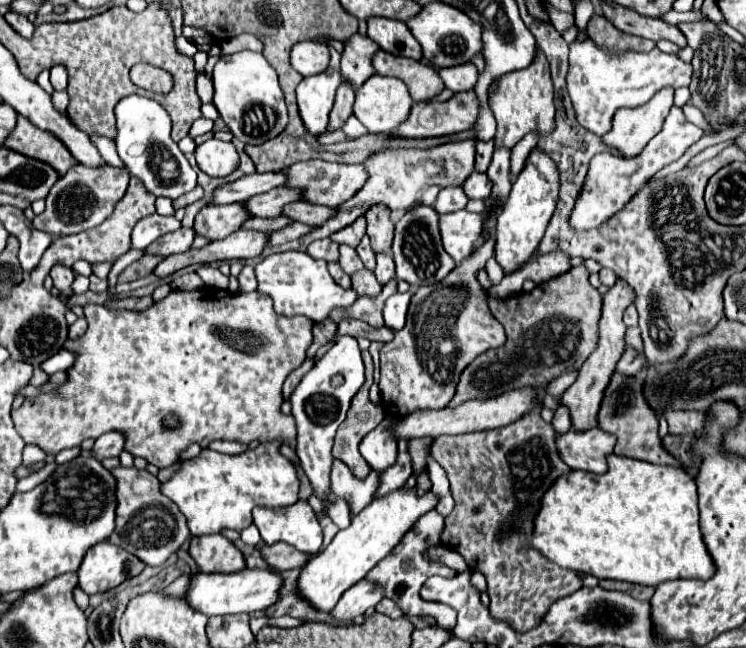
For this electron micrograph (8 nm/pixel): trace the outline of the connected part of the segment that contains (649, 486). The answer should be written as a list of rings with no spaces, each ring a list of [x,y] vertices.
[[[608,456],[608,472],[606,474],[592,474],[592,472],[582,472],[582,470],[572,470],[568,474],[564,474],[562,478],[558,478],[550,490],[544,494],[542,498],[542,508],[534,520],[534,548],[538,548],[548,560],[552,560],[554,564],[568,568],[568,570],[576,570],[576,572],[584,572],[590,576],[596,576],[598,580],[622,580],[622,582],[630,582],[630,584],[642,584],[642,586],[658,586],[660,582],[666,580],[678,580],[678,578],[700,578],[700,580],[708,580],[714,576],[716,566],[712,562],[712,556],[702,540],[702,532],[700,532],[700,524],[698,524],[698,494],[696,494],[696,480],[686,474],[682,468],[674,468],[674,466],[656,466],[656,464],[646,464],[642,460],[634,460],[634,458],[626,458],[626,456]]]

